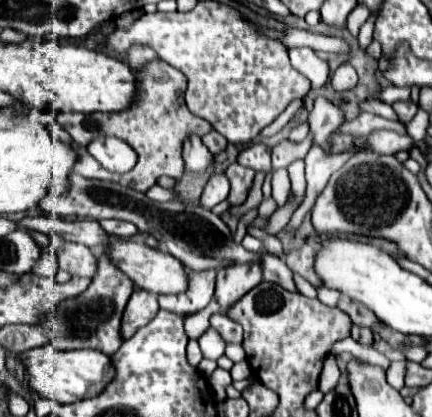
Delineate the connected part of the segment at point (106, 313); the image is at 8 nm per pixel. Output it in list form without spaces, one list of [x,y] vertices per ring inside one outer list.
[[[104,251],[98,257],[98,269],[88,285],[88,289],[78,295],[70,297],[58,303],[56,315],[54,315],[54,325],[46,327],[46,317],[42,317],[40,327],[54,331],[54,339],[50,341],[58,351],[68,351],[68,349],[96,349],[106,355],[114,355],[118,347],[122,345],[122,333],[120,333],[120,323],[122,323],[122,313],[124,307],[134,291],[134,283],[118,269],[114,267],[110,255]]]

